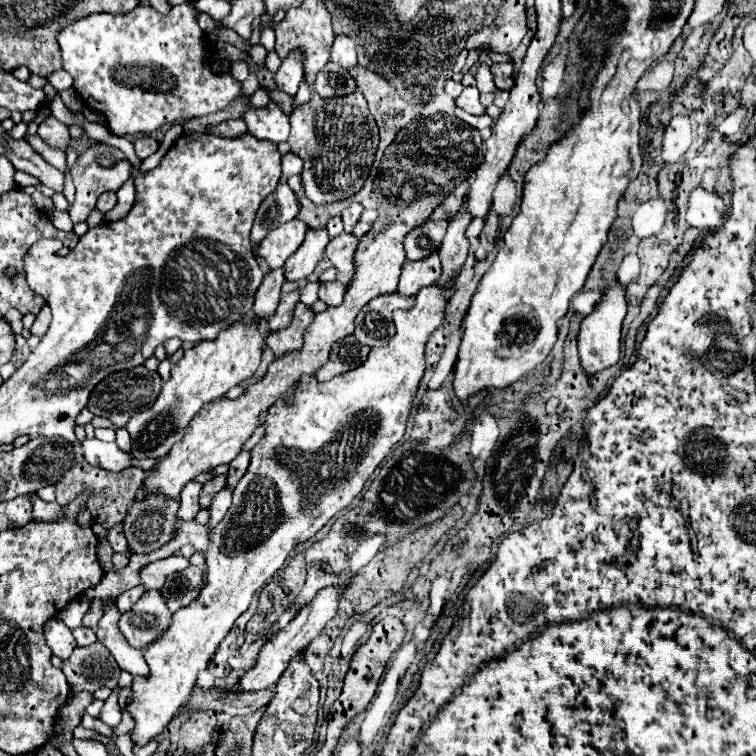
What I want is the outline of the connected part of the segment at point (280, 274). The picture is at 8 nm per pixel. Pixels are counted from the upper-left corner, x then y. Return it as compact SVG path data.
M284 268L270 270L264 276L264 280L262 280L262 284L260 284L260 288L258 288L256 296L254 296L256 302L254 302L252 314L254 314L256 320L270 320L274 316L276 306L280 302L282 284L284 284Z

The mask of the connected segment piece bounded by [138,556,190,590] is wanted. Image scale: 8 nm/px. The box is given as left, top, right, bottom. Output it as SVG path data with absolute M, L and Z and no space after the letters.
M170 556L170 558L164 558L164 560L158 560L158 562L152 562L144 568L140 568L140 582L142 586L148 590L148 588L162 588L164 584L164 578L168 574L174 574L174 572L182 572L184 568L188 568L188 560L184 560L182 556Z

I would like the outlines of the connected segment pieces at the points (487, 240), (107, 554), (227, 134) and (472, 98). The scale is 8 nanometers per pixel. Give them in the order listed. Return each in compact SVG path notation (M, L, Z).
M490 210L490 214L488 214L488 218L486 218L486 224L484 224L484 230L480 232L480 236L478 236L478 246L476 246L476 252L474 252L474 256L476 256L476 260L478 262L484 262L486 260L486 256L494 250L494 246L496 246L496 240L498 240L498 216Z
M100 538L100 544L98 544L98 560L100 560L104 572L110 572L110 570L114 568L114 564L112 564L112 556L114 556L112 546L108 544L106 538Z
M228 120L218 126L212 126L208 132L214 136L220 136L220 138L238 138L238 136L246 134L246 128L244 128L242 120Z
M470 86L470 88L464 88L464 92L458 96L456 100L456 106L460 106L462 110L474 114L474 116L482 116L486 114L486 108L480 104L480 92L476 86Z

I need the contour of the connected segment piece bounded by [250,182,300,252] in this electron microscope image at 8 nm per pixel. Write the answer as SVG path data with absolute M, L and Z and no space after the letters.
M280 182L280 188L276 188L276 192L272 192L272 196L268 196L256 212L256 220L250 234L252 250L256 252L256 248L264 240L264 236L268 236L268 232L272 232L284 222L290 222L298 214L298 208L300 204L290 186L286 182Z

